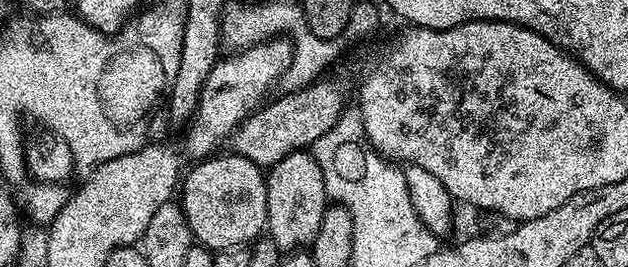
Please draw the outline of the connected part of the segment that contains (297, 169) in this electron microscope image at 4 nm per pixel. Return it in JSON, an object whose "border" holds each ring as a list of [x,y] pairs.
{"border":[[[312,151],[292,152],[287,158],[275,162],[268,169],[265,185],[269,219],[267,236],[280,250],[301,250],[312,245],[327,207],[323,170],[319,170],[319,162],[315,162]]]}

